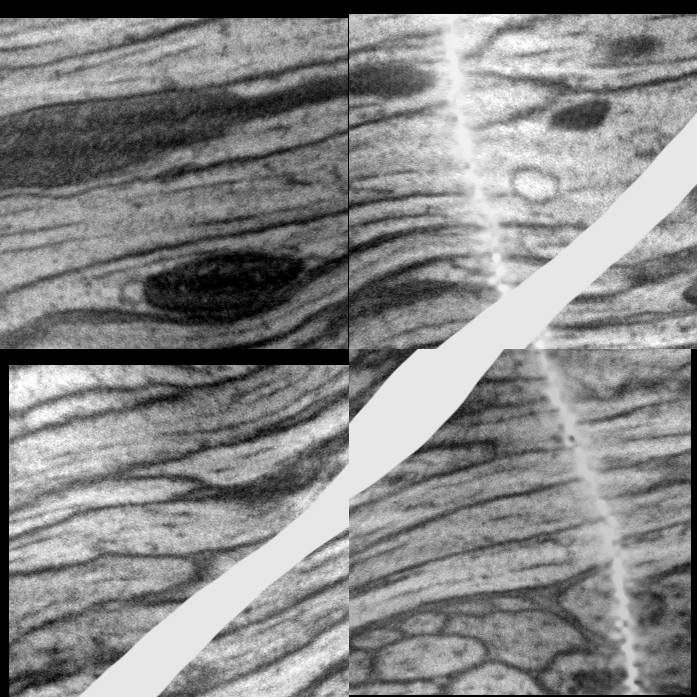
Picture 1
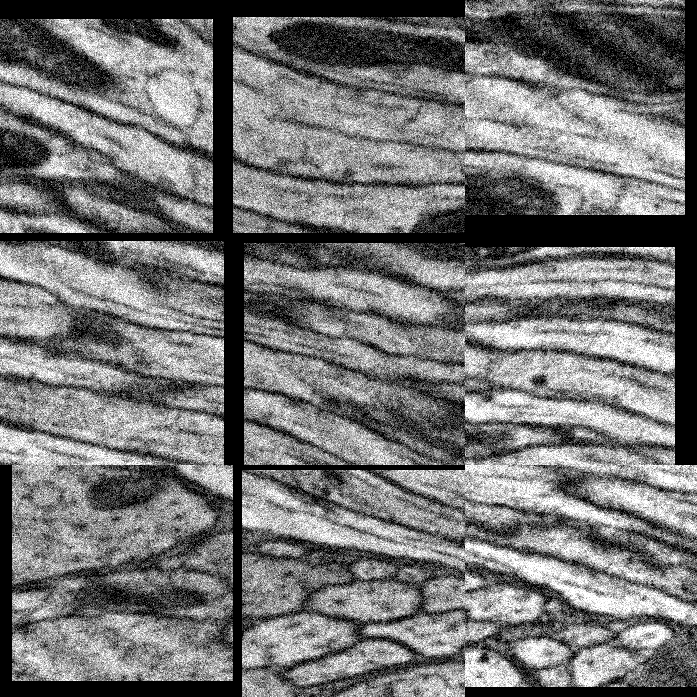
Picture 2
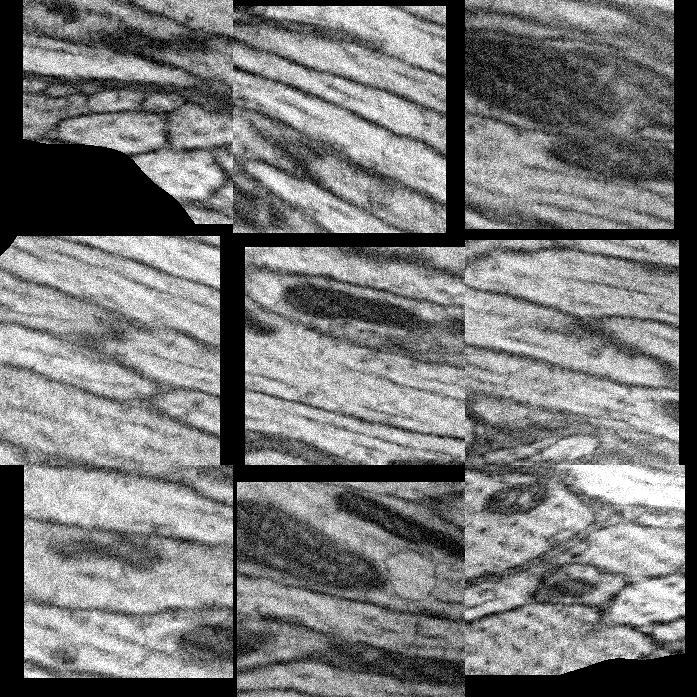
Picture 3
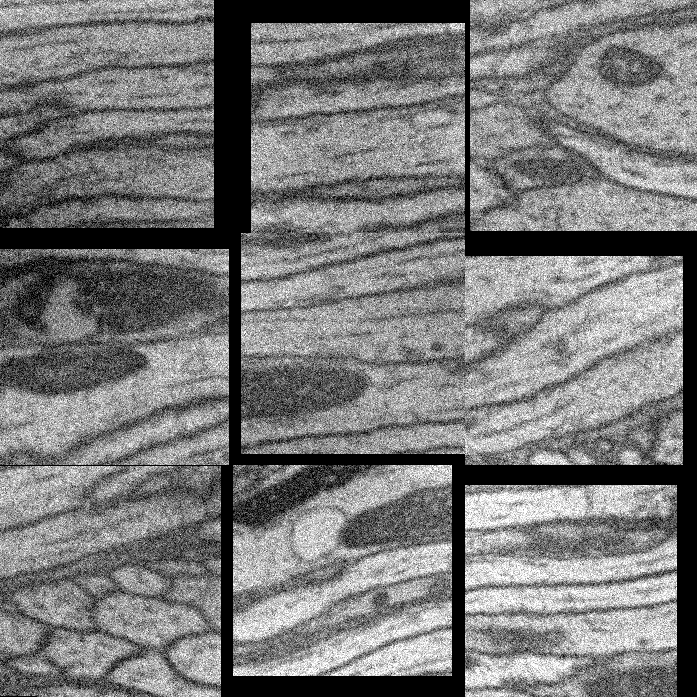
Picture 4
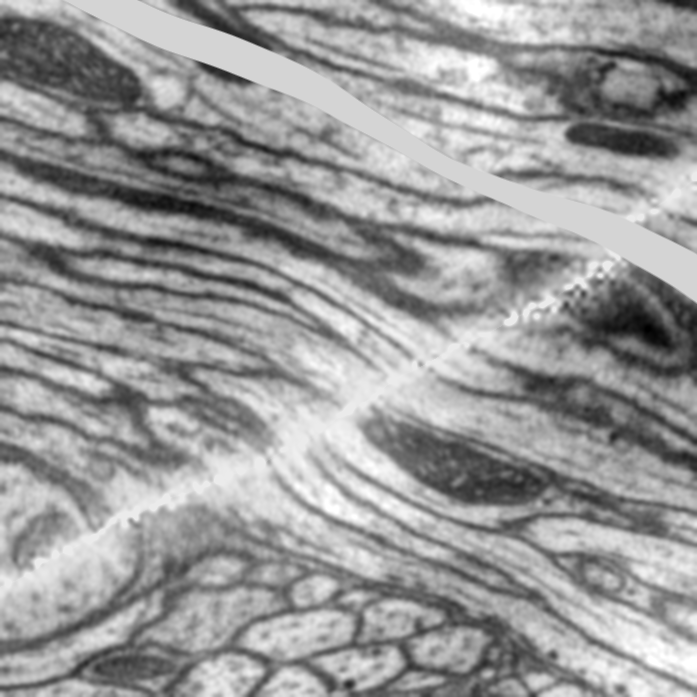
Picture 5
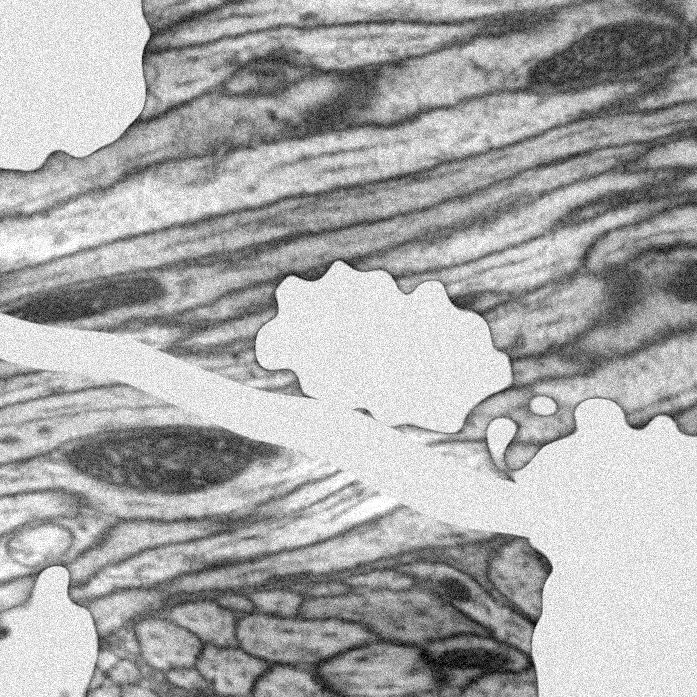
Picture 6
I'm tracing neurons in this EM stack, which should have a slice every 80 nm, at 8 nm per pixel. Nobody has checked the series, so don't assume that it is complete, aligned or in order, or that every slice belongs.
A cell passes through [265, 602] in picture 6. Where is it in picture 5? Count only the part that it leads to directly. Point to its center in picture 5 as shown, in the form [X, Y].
[318, 591]

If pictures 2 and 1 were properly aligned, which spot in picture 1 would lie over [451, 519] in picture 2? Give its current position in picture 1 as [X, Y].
[328, 605]

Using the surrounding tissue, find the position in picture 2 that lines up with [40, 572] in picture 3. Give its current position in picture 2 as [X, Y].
[308, 338]

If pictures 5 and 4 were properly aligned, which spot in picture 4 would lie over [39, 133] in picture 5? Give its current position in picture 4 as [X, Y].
[420, 574]

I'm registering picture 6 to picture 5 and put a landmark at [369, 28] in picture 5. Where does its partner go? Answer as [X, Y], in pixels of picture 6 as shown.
[307, 25]

